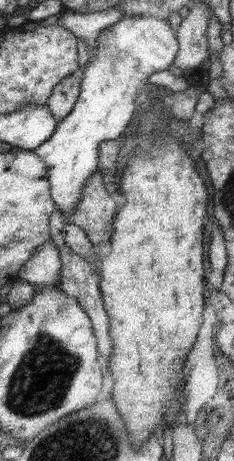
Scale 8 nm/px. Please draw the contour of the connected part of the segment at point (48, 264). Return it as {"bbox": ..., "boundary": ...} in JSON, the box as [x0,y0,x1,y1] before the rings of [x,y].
{"bbox":[17,238,61,288],"boundary":[[[49,238],[37,249],[37,253],[33,253],[33,257],[23,264],[17,278],[37,288],[55,287],[60,283],[61,267],[59,249]]]}

